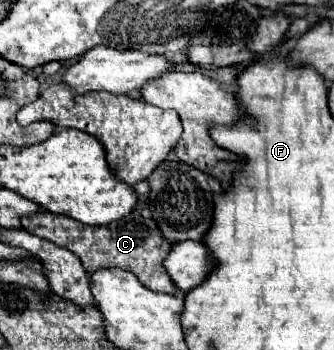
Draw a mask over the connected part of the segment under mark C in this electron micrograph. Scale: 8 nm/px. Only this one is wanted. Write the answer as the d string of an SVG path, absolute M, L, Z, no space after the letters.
M40 210L40 212L24 218L22 226L24 226L24 230L32 232L34 236L46 238L46 240L74 252L82 260L84 268L90 274L100 268L122 268L122 270L136 274L138 280L154 292L186 296L186 292L176 288L176 284L164 270L162 262L168 256L168 252L172 250L172 244L168 240L164 240L164 236L160 236L160 228L156 228L156 222L152 218L142 218L140 214L130 214L108 226L88 226L70 216Z

